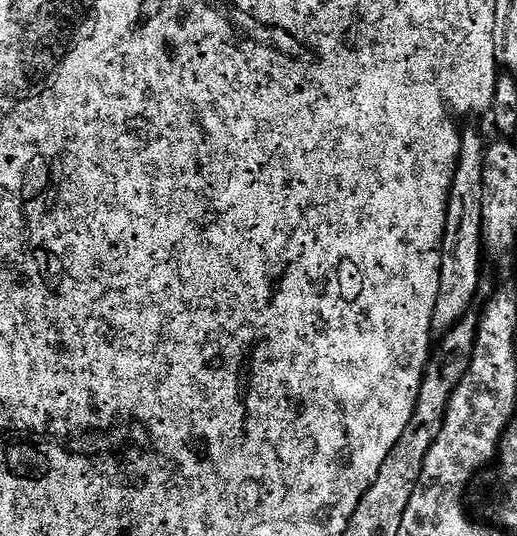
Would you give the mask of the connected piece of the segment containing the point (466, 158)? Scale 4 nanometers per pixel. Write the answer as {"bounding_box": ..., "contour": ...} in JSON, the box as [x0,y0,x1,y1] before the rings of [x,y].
{"bounding_box":[431,129,487,338],"contour":[[[465,129],[462,132],[462,145],[460,146],[460,158],[456,166],[456,174],[452,178],[450,193],[446,199],[446,221],[444,222],[444,234],[442,235],[442,257],[440,258],[440,294],[436,294],[436,310],[432,314],[431,333],[441,338],[446,335],[452,326],[456,326],[471,311],[470,303],[478,296],[478,286],[482,282],[482,260],[484,264],[484,249],[482,246],[482,219],[484,210],[484,154],[487,141],[482,141],[482,136],[476,129]]]}

